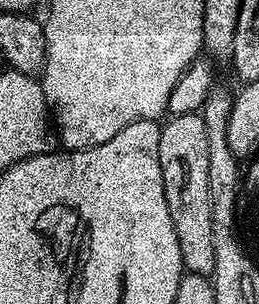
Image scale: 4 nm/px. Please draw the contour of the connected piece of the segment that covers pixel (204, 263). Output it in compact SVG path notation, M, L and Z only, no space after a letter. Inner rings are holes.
M201 112L171 116L162 125L160 135L160 171L164 175L164 199L168 199L168 215L176 227L176 239L180 243L183 266L189 272L210 275L216 263L216 246L212 243L212 211L208 191L208 127L204 127Z

